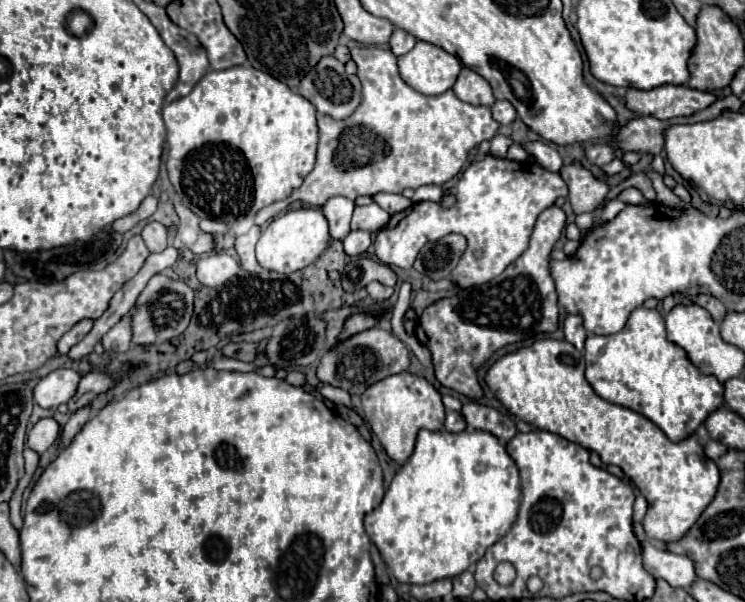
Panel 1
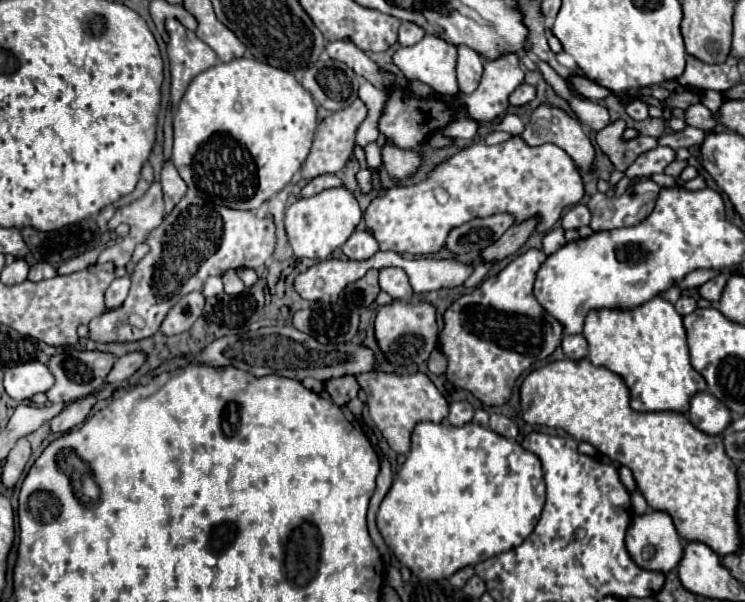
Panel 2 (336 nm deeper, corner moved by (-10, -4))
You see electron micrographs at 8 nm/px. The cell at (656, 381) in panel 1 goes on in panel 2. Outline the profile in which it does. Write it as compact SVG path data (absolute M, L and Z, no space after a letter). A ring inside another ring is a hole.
M660 295L638 305L634 309L592 309L584 319L584 339L588 341L588 357L594 365L602 365L616 375L620 375L632 395L632 409L634 411L688 411L690 399L698 391L706 391L706 381L698 371L690 365L686 331L682 325L682 317L676 313L674 305Z

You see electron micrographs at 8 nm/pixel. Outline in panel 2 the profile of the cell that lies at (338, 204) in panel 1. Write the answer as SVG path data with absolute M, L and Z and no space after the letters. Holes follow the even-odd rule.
M330 173L318 175L318 177L310 179L310 181L302 187L300 195L302 195L302 197L310 197L310 195L316 195L318 191L324 191L324 189L330 189L330 187L338 187L338 185L342 185L342 181L340 181L336 175L330 175Z

